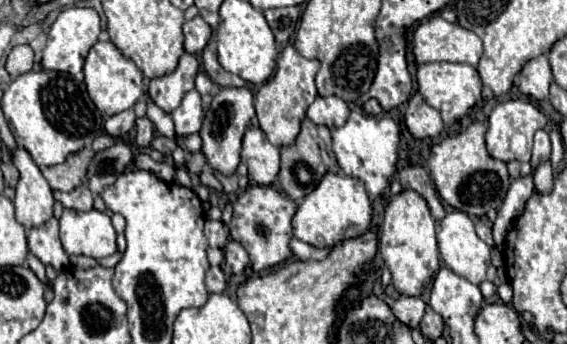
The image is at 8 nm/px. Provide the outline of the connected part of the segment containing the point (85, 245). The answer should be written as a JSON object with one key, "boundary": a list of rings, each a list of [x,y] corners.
{"boundary":[[[64,210],[60,218],[60,240],[68,254],[90,258],[112,256],[116,248],[116,230],[106,212]]]}

